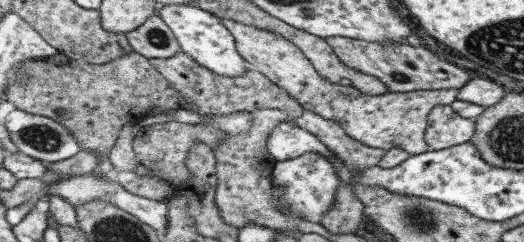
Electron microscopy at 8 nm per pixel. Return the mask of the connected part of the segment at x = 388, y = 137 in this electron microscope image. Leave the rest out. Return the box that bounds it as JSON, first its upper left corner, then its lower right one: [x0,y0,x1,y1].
[220,19,457,155]

